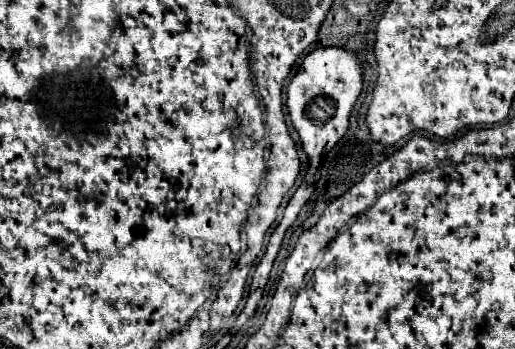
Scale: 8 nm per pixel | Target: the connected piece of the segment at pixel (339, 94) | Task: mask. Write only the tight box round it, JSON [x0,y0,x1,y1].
[236,47,362,325]

